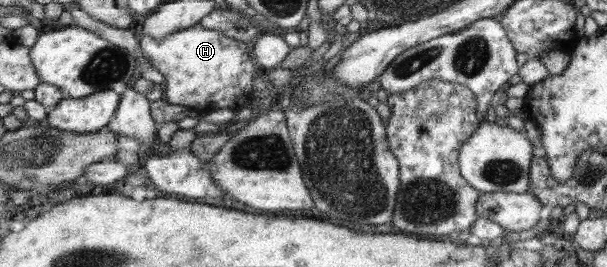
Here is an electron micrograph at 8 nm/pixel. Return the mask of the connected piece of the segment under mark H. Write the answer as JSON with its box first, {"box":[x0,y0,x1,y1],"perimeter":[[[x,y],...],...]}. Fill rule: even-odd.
{"box":[139,24,259,113],"perimeter":[[[197,24],[159,40],[144,34],[139,44],[150,66],[165,76],[166,101],[199,113],[221,108],[237,112],[249,104],[253,78],[259,74],[259,68],[253,64],[249,48],[243,42]]]}

